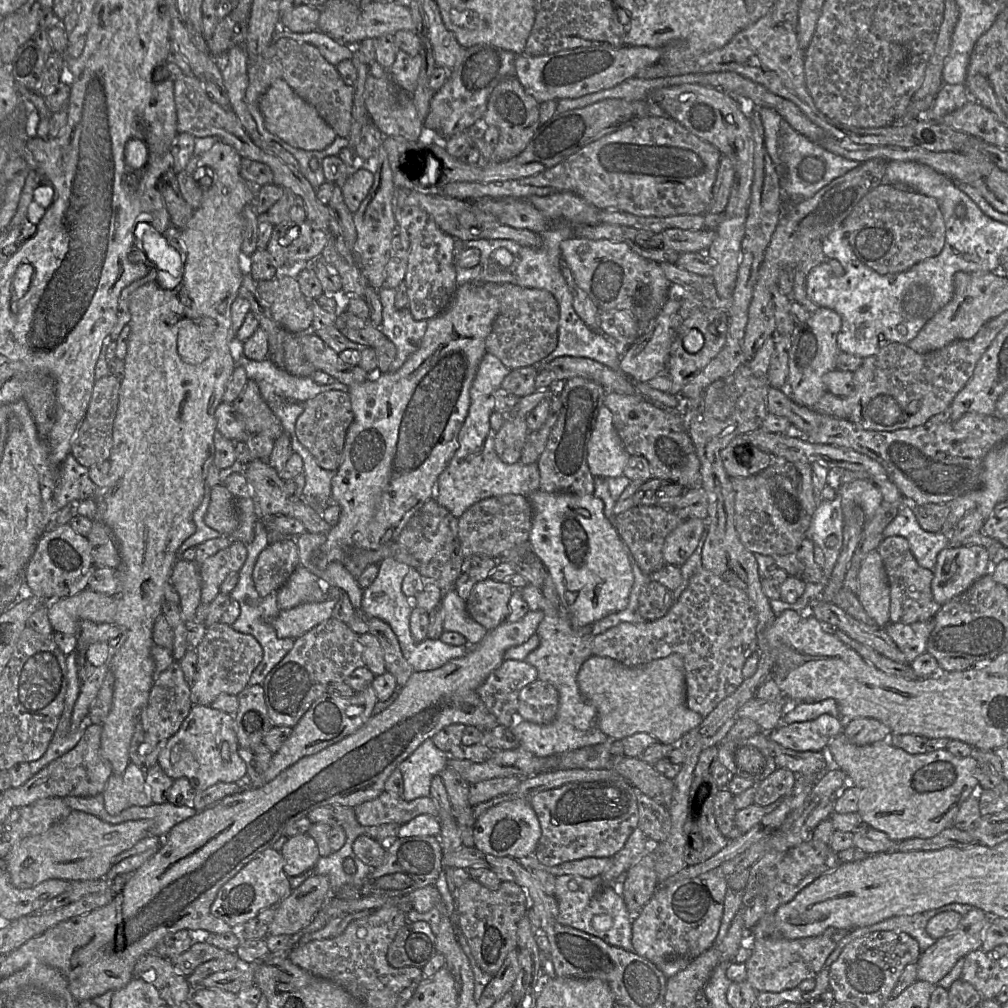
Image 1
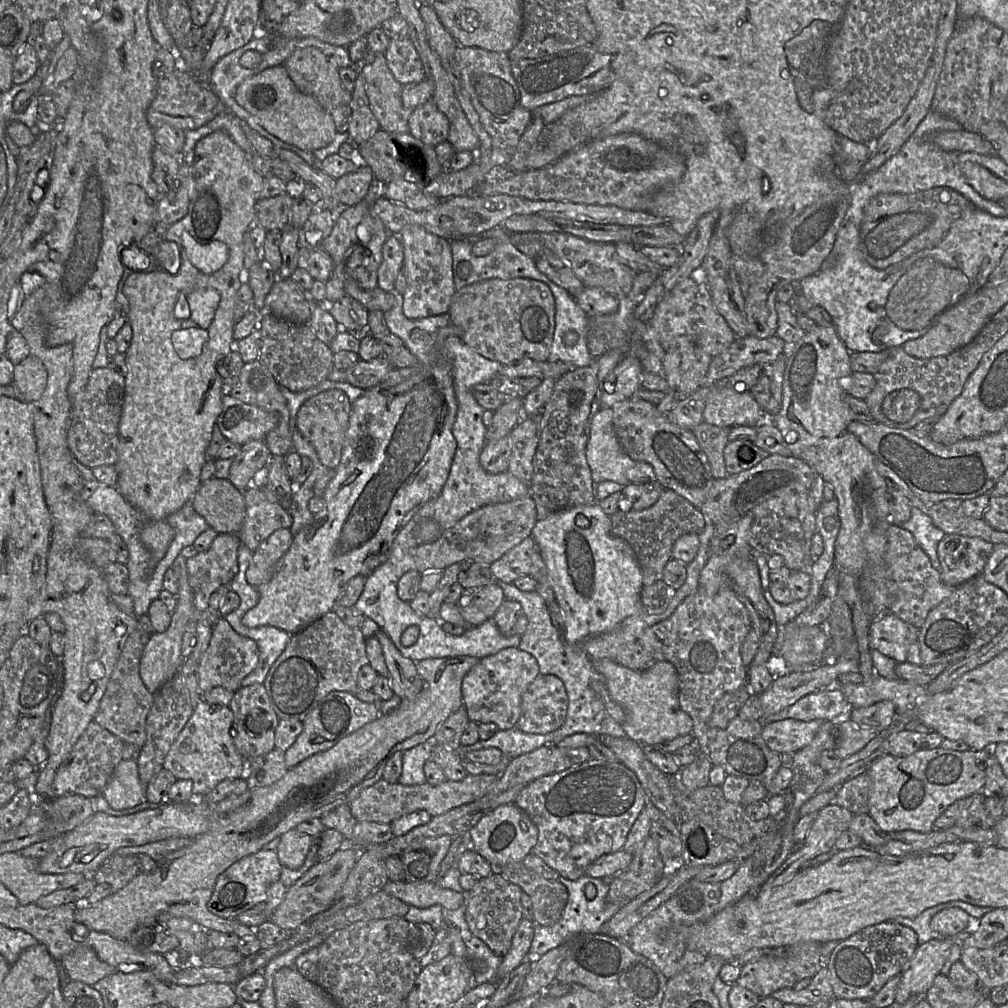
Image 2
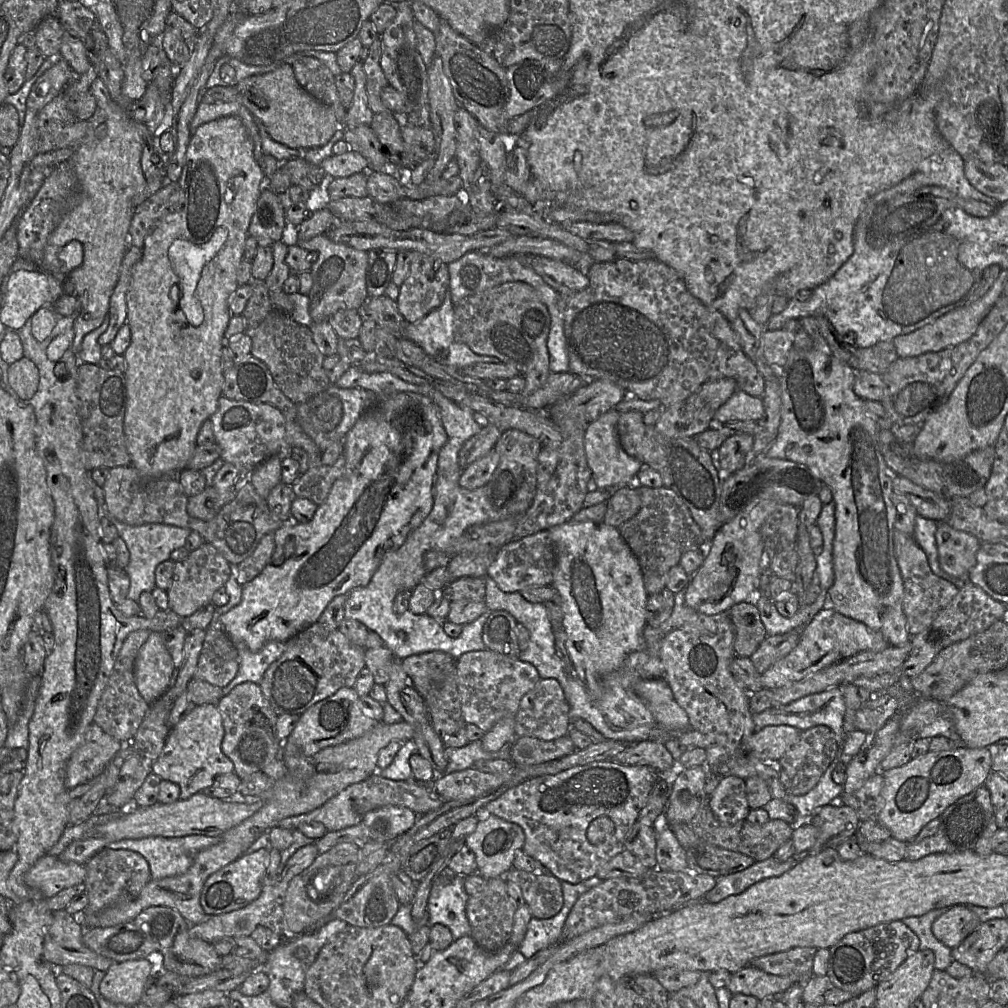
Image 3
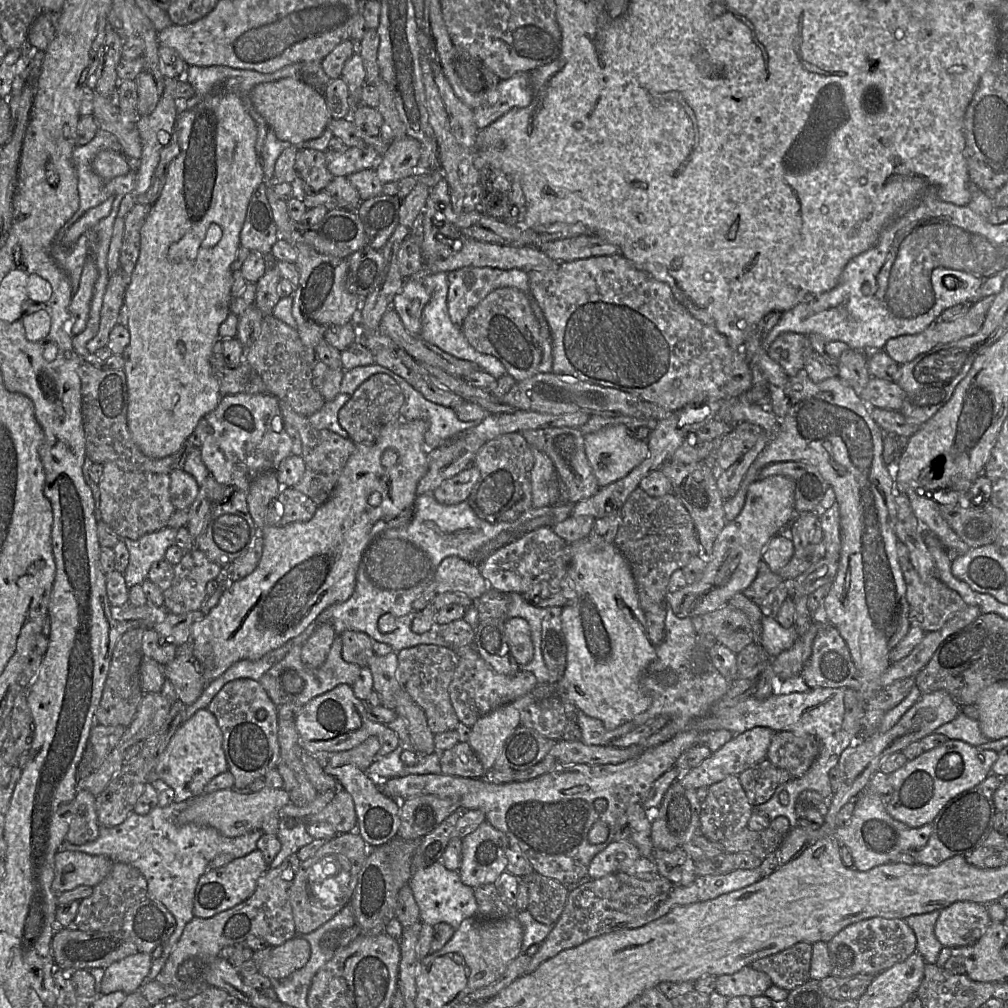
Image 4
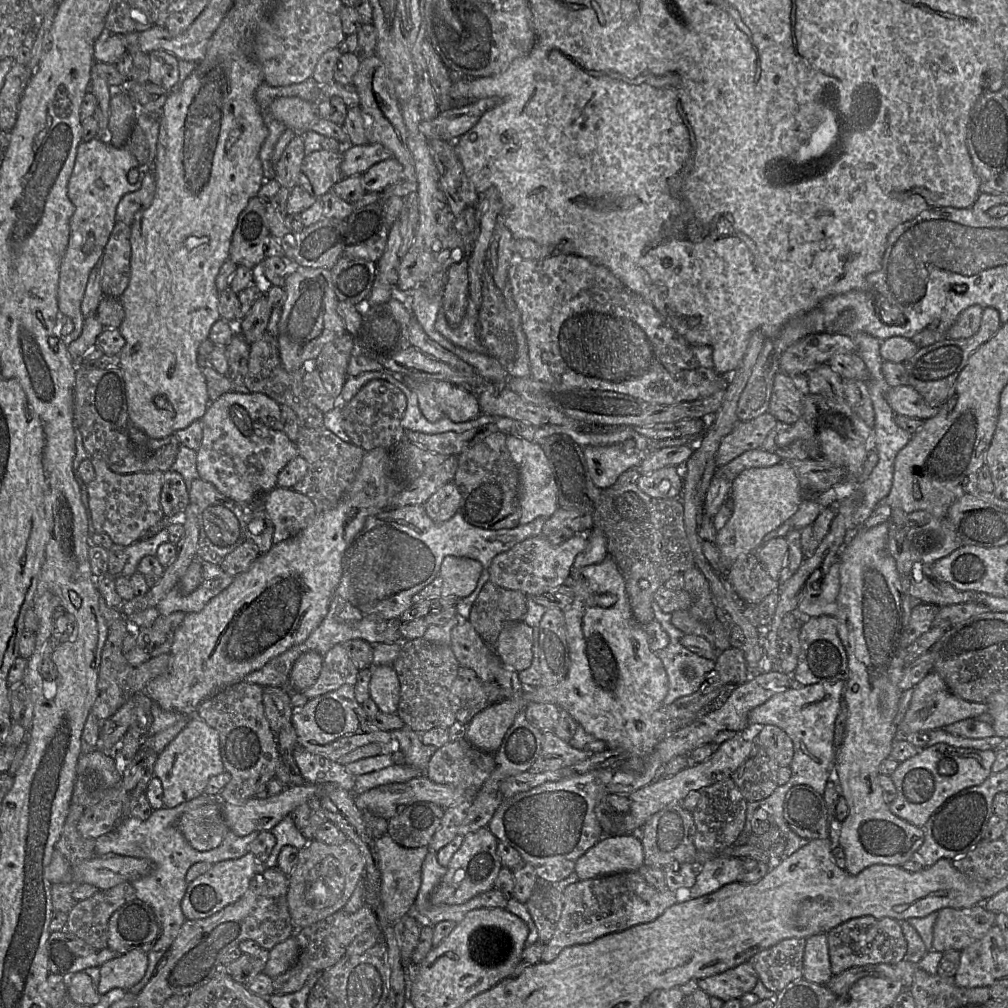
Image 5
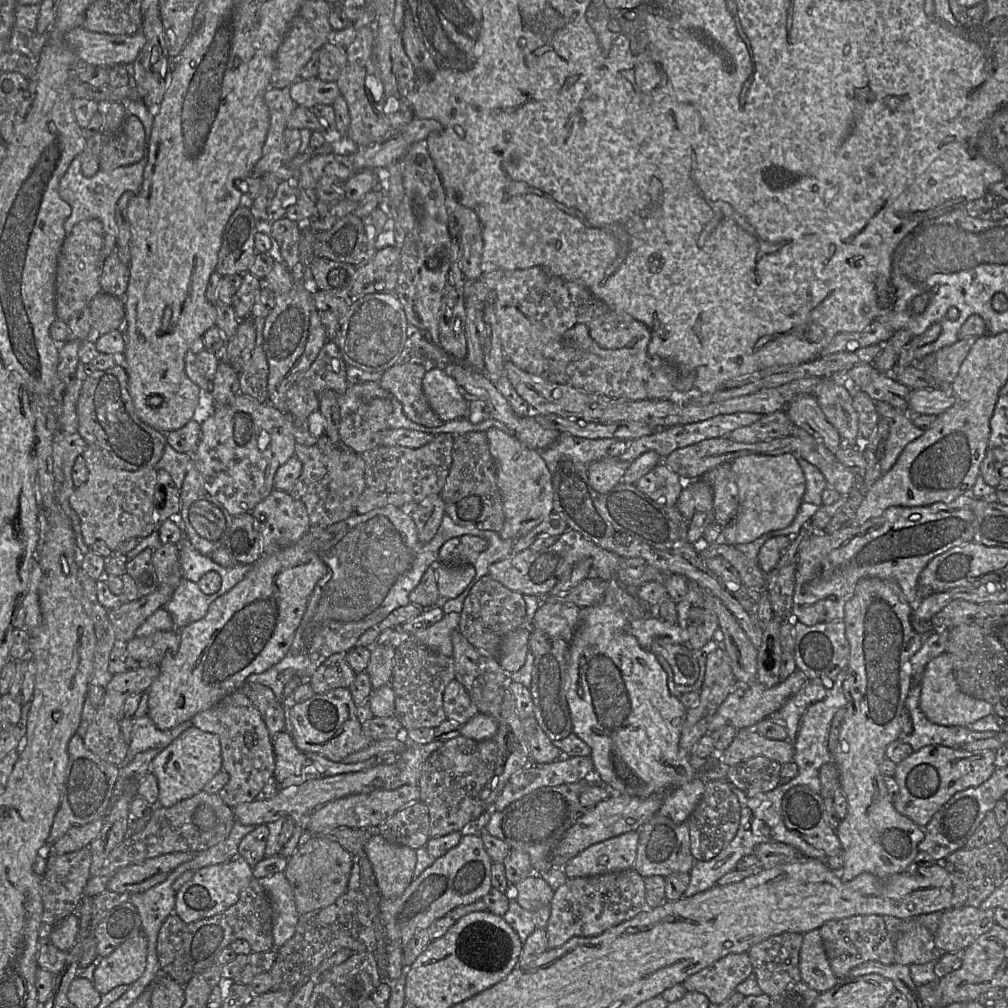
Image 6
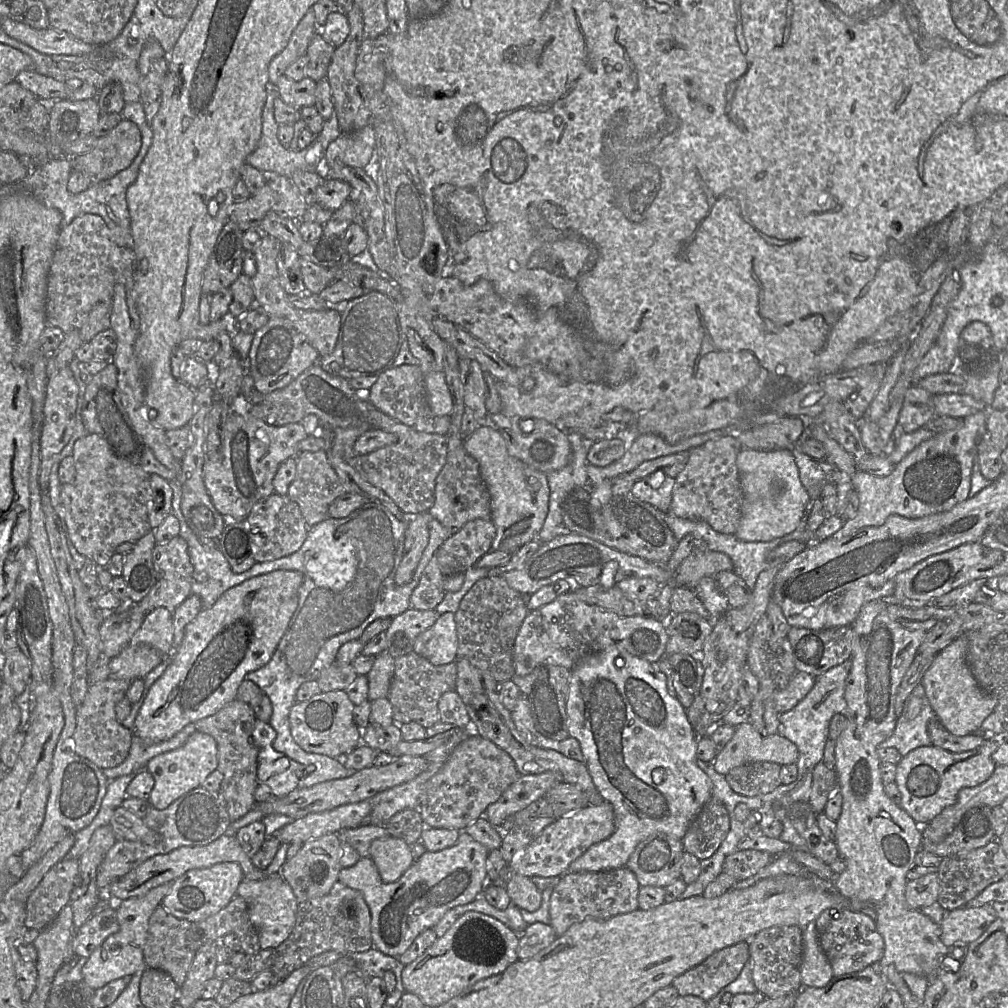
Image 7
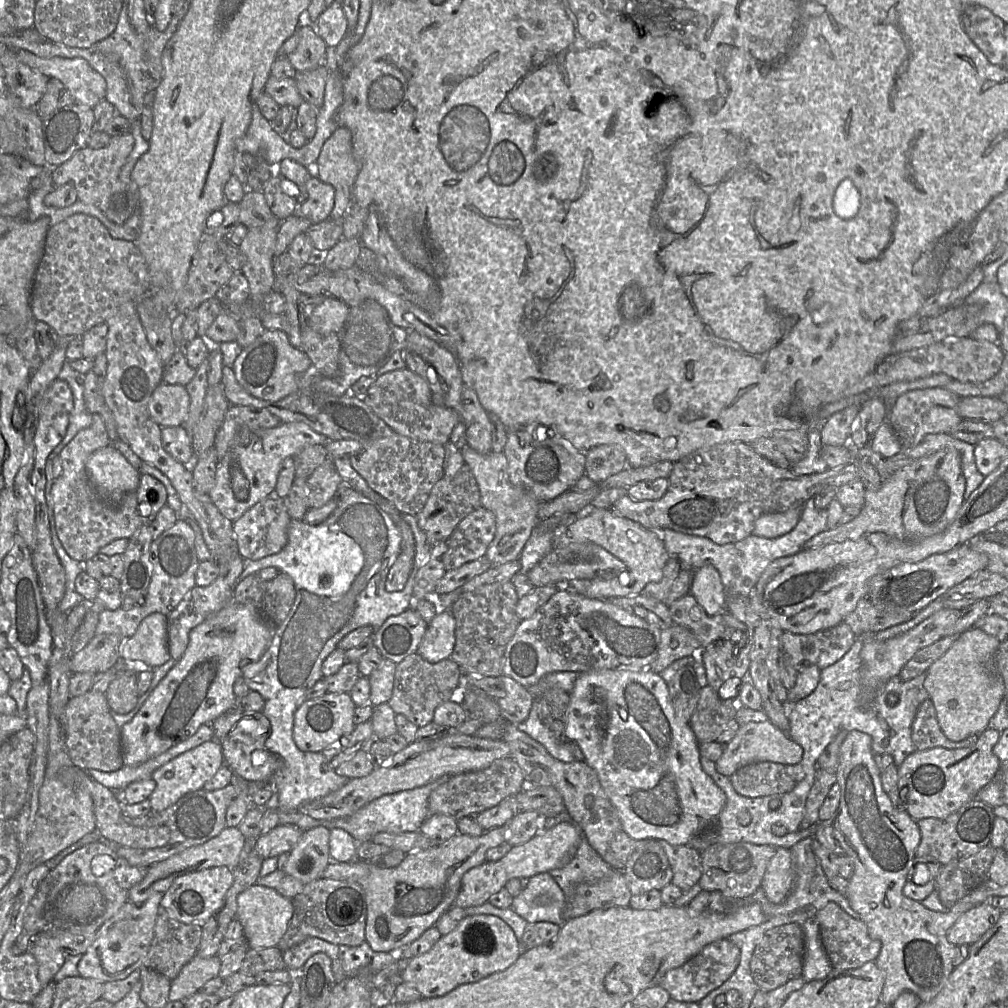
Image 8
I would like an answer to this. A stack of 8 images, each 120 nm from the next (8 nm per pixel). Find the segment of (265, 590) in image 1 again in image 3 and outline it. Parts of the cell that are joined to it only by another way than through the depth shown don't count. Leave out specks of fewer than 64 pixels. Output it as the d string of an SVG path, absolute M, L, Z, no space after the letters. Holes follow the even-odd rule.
M270 532L262 537L253 553L237 565L237 582L244 585L260 574L271 561L274 550L274 532Z

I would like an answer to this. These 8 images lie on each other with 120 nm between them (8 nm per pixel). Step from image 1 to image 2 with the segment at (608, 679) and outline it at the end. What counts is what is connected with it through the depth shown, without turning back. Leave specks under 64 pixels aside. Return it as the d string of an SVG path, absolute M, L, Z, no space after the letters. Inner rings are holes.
M603 658L595 662L594 668L604 677L611 698L624 709L626 718L622 727L631 740L641 745L658 745L692 732L693 720L679 705L678 674L672 663L660 661L647 670L637 671L626 668L612 659Z

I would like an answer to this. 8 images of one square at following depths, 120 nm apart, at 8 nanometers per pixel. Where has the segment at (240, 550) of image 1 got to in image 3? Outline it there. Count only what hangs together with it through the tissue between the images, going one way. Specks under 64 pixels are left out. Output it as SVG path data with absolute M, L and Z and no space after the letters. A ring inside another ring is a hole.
M211 543L202 544L199 548L191 551L185 559L175 562L172 582L167 590L169 610L182 618L192 615L203 606L212 602L213 594L219 588L225 586L230 575L230 563L224 556Z

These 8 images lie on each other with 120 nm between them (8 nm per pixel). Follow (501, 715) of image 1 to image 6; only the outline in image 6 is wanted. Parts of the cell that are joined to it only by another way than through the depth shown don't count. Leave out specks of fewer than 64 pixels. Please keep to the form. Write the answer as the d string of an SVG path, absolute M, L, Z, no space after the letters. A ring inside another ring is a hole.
M453 679L444 690L443 709L448 720L461 725L478 713L465 687L456 679Z

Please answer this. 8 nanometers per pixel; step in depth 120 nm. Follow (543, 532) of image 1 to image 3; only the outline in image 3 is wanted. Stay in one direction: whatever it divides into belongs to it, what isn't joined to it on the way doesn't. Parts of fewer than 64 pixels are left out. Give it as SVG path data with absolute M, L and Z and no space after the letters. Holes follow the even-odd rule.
M569 521L548 529L554 545L556 563L553 572L553 588L562 600L563 628L566 633L566 649L574 671L591 698L602 694L602 678L619 669L632 652L645 646L643 631L646 622L647 593L637 557L617 528L604 522Z

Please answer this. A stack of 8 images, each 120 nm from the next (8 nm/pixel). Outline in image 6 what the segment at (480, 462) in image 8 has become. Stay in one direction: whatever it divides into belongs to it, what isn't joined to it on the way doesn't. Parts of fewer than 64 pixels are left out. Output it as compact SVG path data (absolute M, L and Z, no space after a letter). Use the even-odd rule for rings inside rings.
M492 427L485 431L497 468L505 522L499 532L504 540L516 540L538 526L553 512L552 476L538 451L523 445L511 432Z

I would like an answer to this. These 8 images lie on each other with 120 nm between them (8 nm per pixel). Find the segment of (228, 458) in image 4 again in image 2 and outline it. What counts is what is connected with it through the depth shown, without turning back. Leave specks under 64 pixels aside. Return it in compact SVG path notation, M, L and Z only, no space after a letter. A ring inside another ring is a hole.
M229 392L222 396L222 411L216 425L227 441L243 446L252 440L264 440L277 427L279 414L243 403Z

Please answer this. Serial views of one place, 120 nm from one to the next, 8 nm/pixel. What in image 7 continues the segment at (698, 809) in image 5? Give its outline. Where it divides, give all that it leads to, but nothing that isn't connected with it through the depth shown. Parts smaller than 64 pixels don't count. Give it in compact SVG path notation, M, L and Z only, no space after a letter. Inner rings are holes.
M711 797L689 826L682 839L684 851L699 860L710 858L720 847L730 829L730 817L725 806Z

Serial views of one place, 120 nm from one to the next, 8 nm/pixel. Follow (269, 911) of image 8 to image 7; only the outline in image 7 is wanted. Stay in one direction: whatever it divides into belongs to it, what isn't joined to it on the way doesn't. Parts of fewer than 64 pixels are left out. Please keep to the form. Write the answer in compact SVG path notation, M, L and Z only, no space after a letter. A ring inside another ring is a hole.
M280 873L267 875L262 880L243 879L236 895L247 903L248 916L258 933L262 950L275 949L289 937L295 925L298 901L292 888Z

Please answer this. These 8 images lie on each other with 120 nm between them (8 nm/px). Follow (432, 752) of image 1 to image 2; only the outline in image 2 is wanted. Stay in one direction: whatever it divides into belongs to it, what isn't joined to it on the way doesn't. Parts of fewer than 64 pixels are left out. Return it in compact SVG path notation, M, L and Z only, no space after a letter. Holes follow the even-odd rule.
M427 740L402 753L402 772L398 783L418 785L426 783L424 764L431 759L434 742Z

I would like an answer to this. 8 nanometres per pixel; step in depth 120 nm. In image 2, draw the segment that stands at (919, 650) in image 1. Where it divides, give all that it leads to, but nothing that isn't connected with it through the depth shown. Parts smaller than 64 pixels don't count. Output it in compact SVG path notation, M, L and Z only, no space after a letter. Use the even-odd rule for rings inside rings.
M886 612L873 619L869 630L870 650L877 650L896 663L905 662L912 643L917 642L918 628Z

